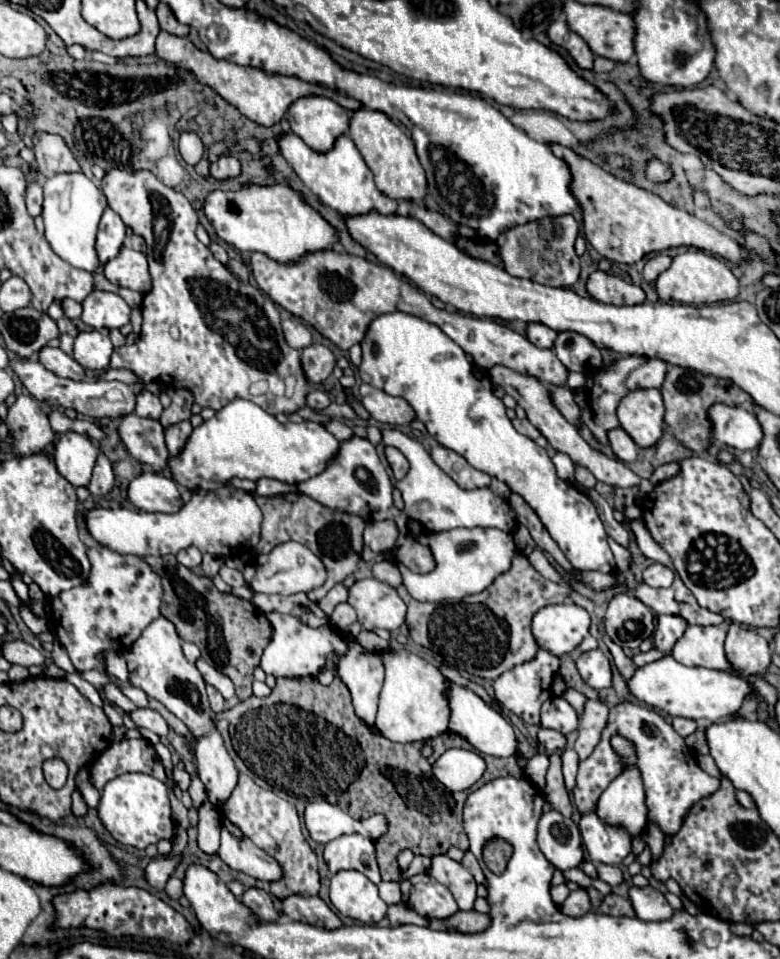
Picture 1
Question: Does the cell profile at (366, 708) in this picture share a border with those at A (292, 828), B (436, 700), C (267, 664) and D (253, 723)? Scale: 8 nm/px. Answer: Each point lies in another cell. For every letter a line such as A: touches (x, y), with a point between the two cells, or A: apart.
A: apart
B: touches (381, 687)
C: touches (343, 652)
D: touches (351, 701)

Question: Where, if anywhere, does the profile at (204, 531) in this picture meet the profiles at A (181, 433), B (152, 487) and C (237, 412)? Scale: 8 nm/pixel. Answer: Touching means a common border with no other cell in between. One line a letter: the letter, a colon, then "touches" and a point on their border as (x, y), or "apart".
A: apart
B: touches (156, 512)
C: touches (211, 490)

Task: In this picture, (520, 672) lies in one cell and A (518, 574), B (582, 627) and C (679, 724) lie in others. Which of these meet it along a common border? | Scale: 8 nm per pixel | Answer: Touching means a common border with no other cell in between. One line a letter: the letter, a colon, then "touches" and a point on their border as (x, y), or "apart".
A: touches (514, 666)
B: touches (547, 651)
C: apart

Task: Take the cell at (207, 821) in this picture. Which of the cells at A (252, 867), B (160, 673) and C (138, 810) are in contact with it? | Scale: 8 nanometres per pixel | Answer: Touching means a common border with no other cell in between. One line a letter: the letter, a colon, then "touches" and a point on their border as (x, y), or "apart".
A: touches (219, 834)
B: touches (213, 804)
C: apart

